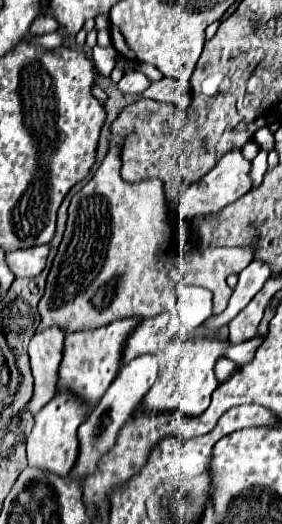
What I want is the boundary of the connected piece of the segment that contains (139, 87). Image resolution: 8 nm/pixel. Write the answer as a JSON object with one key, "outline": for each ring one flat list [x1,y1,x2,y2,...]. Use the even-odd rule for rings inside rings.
{"outline":[[134,70,134,74,126,74,126,76,118,82,118,88,120,88,124,94,142,94,148,86,150,86,150,80,148,80,142,72,138,72,138,70]]}

